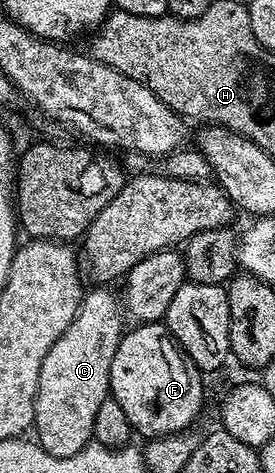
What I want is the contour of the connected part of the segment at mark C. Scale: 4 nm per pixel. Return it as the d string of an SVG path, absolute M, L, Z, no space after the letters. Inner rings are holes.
M91 289L83 296L83 304L73 317L69 329L57 337L53 349L45 353L45 361L41 361L41 377L37 381L37 397L35 398L34 434L40 447L53 457L73 457L73 453L81 453L93 439L93 420L97 417L97 408L101 401L109 398L111 382L109 369L113 365L113 353L117 353L117 345L123 340L125 330L125 312L120 300L111 289Z

